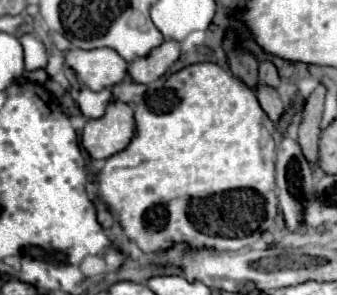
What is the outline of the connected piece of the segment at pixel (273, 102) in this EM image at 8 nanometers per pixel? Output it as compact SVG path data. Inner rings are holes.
M258 83L258 87L256 87L256 97L258 97L262 109L268 113L268 117L270 117L272 121L278 121L280 115L284 113L284 103L282 103L282 99L280 99L280 93L278 93L274 87L270 87L270 85Z

